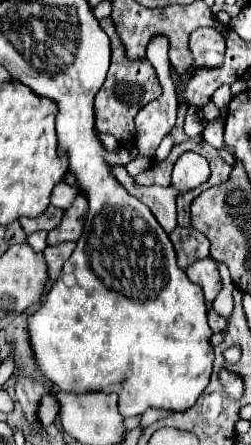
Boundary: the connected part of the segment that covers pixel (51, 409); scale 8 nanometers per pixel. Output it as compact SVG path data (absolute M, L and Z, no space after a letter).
M46 393L46 397L42 397L42 409L40 409L40 421L42 421L42 425L52 425L54 421L56 421L56 417L58 417L58 413L60 413L60 403L58 403L58 399L54 397L54 395L50 395L50 393Z

